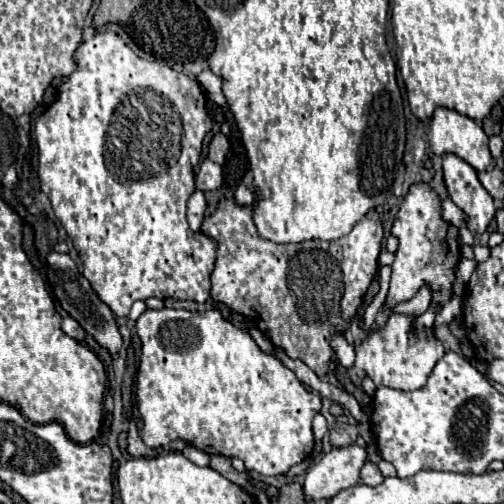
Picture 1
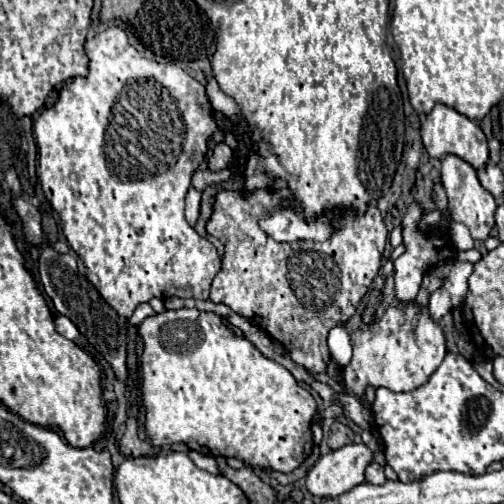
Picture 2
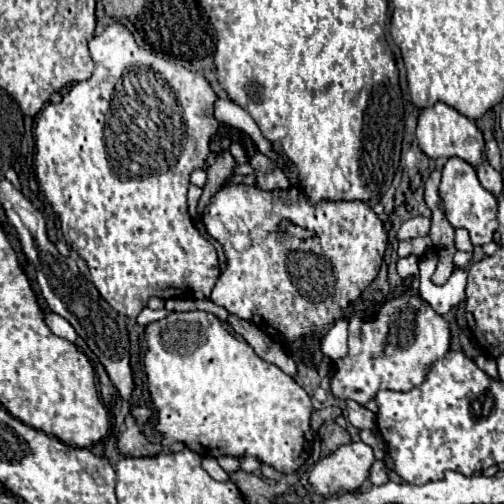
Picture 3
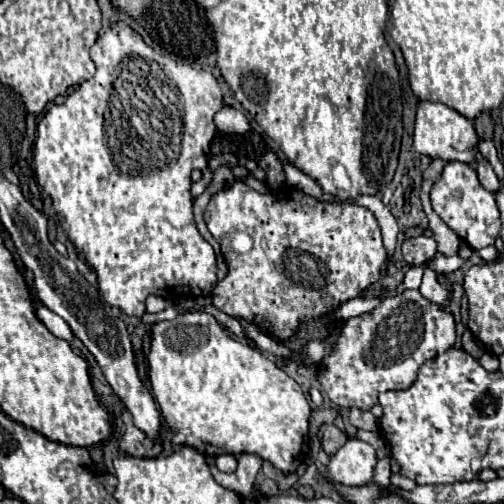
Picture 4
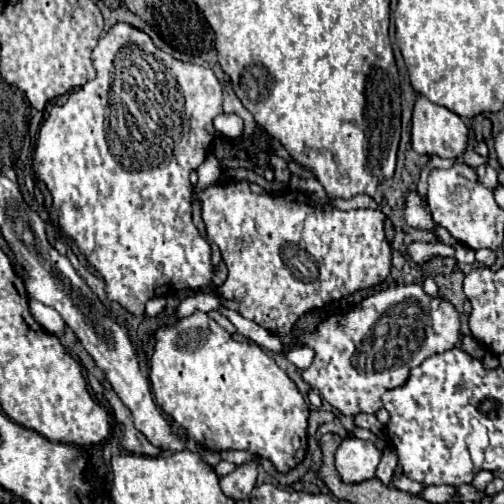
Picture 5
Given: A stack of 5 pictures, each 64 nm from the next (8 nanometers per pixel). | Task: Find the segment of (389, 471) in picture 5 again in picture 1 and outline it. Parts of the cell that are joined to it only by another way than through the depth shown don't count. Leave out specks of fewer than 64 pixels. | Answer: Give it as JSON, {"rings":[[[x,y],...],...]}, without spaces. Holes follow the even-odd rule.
{"rings":[[[366,462],[360,476],[362,476],[362,484],[368,484],[368,486],[376,486],[376,484],[380,484],[384,480],[380,468],[374,462]]]}

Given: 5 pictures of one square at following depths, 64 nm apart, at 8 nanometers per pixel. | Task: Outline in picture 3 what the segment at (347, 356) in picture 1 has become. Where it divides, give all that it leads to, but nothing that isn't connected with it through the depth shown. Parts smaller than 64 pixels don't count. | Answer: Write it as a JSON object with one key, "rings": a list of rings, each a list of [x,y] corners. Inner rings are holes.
{"rings":[[[338,320],[322,338],[320,342],[320,350],[324,356],[328,356],[330,360],[336,360],[336,358],[342,358],[346,356],[348,352],[348,346],[346,346],[346,338],[348,338],[348,322],[346,320]]]}

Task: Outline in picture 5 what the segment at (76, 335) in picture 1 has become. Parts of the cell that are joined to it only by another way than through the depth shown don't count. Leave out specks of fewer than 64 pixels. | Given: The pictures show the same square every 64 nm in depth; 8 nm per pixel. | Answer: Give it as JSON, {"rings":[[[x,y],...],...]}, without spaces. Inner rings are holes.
{"rings":[[[30,300],[30,312],[38,320],[38,324],[44,326],[48,332],[54,332],[54,334],[64,332],[66,324],[64,324],[62,316],[54,308],[50,308],[50,306],[46,306],[46,304],[38,302],[38,300]]]}

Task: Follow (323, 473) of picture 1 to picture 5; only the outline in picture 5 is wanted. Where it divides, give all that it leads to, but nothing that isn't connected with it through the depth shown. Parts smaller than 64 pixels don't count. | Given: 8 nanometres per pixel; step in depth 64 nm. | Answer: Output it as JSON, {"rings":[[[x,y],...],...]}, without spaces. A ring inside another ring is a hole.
{"rings":[[[348,436],[336,450],[336,470],[348,484],[374,478],[380,464],[380,450],[370,440]]]}

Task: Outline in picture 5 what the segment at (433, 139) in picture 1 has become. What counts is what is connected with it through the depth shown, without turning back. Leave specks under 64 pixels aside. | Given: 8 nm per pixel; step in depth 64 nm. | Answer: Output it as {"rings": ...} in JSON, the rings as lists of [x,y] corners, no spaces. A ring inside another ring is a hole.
{"rings":[[[418,96],[412,112],[412,148],[418,154],[428,154],[428,156],[440,156],[440,158],[456,158],[460,160],[466,144],[468,144],[468,128],[462,122],[462,118],[454,112],[450,112],[444,106],[432,104],[426,96]]]}

